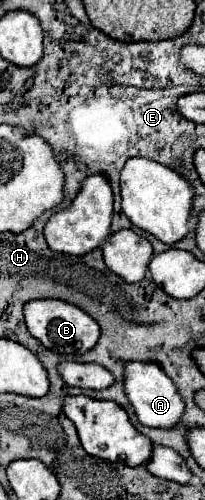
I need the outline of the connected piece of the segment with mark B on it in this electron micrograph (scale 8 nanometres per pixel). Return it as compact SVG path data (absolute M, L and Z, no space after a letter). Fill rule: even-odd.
M41 299L41 301L31 301L25 305L25 323L31 335L45 345L47 349L61 353L61 355L83 355L95 347L95 343L101 337L99 323L91 319L85 311L79 307L59 301L59 299Z

